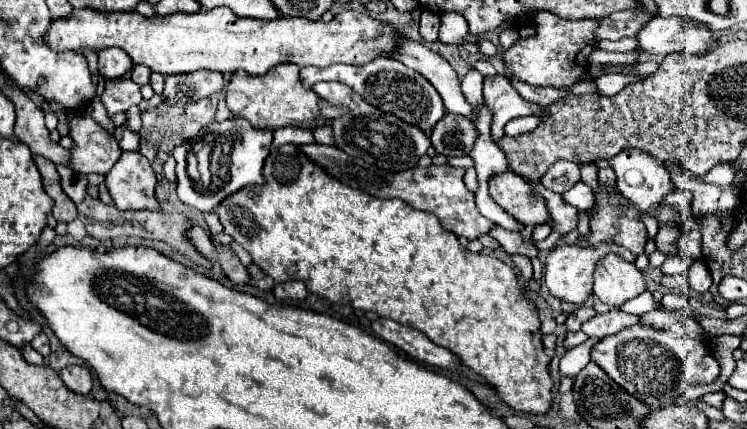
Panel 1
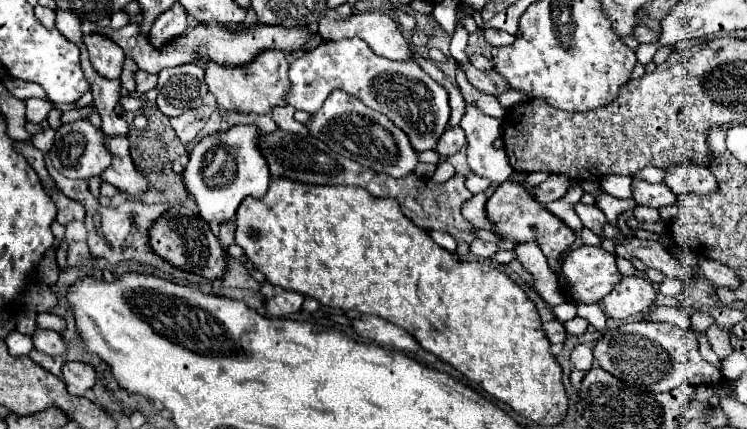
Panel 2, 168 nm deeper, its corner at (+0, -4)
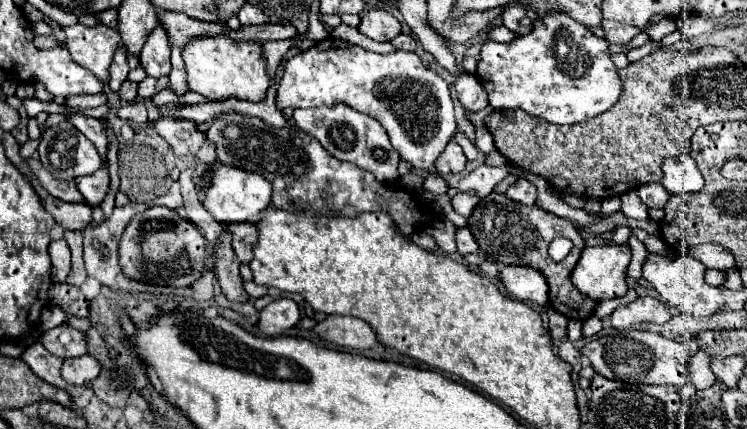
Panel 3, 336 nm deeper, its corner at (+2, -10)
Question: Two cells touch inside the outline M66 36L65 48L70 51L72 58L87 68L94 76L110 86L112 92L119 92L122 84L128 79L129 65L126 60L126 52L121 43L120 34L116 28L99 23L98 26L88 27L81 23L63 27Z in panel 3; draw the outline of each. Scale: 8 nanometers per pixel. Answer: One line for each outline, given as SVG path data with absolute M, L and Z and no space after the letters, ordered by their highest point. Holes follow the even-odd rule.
M76 23L63 27L63 31L66 36L65 48L77 64L87 68L101 82L108 83L112 59L122 45L117 29L102 23L94 27Z
M120 45L112 59L112 65L109 69L110 81L107 83L112 92L119 92L122 84L128 79L129 65L126 60L126 52L127 49Z

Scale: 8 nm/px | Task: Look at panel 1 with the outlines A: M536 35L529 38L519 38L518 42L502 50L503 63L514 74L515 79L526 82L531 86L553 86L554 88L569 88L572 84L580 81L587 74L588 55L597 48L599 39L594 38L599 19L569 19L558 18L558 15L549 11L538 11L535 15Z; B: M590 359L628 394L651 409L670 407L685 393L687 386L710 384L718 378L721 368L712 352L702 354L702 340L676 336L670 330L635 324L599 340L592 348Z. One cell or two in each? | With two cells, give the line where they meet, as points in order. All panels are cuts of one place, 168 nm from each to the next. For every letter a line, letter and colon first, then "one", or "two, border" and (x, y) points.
A: one
B: one

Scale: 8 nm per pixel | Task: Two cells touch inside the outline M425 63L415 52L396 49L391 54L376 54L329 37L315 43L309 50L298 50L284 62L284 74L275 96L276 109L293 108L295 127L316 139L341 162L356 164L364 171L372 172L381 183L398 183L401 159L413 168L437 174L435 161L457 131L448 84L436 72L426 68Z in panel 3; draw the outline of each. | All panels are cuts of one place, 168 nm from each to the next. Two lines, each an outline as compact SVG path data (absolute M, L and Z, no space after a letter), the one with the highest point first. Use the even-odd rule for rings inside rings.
M329 37L309 50L298 50L284 62L284 74L275 96L276 109L348 104L380 122L401 159L413 168L437 174L435 161L457 131L448 84L436 72L426 68L425 63L415 52L396 49L391 54L376 54Z
M348 104L322 105L317 108L297 109L293 111L295 127L306 132L341 162L358 165L364 171L372 172L376 180L388 185L398 183L398 164L401 156L392 146L388 134L380 122L371 116L361 114Z

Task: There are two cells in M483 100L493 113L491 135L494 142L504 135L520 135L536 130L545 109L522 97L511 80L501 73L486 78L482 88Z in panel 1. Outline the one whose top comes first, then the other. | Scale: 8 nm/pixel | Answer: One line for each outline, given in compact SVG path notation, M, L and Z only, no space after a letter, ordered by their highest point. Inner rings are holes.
M501 73L486 78L482 88L483 100L493 113L491 135L494 142L505 135L504 128L509 120L535 115L538 118L547 116L545 109L522 97L511 80Z
M535 115L509 120L504 128L505 135L520 135L536 130L541 119Z

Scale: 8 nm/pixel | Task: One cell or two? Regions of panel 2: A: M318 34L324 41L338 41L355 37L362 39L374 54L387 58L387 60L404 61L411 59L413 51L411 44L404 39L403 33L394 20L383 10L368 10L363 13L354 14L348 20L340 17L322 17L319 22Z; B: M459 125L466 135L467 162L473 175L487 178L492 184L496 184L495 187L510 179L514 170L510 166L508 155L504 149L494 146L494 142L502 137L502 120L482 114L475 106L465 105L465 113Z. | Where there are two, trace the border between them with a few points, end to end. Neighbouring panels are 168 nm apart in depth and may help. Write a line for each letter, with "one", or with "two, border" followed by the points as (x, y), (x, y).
A: one
B: one

